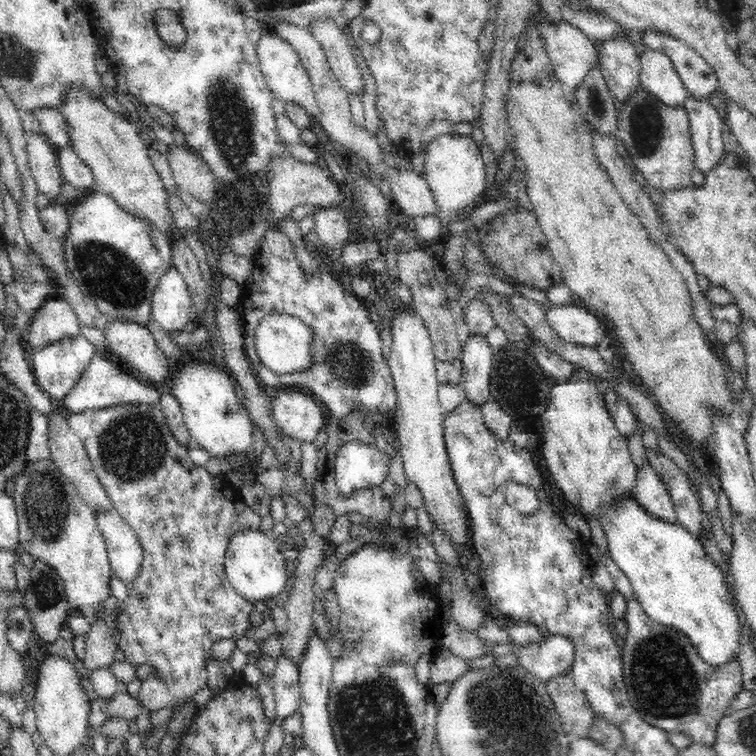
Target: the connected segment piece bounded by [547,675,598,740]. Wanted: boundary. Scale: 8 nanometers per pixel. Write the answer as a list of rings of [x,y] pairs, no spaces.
[[[571,675],[554,678],[547,684],[547,692],[553,701],[564,733],[572,740],[589,739],[590,728],[598,717],[586,695],[578,691],[575,679]]]

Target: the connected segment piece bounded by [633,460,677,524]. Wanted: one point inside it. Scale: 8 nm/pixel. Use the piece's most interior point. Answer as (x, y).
(650, 492)

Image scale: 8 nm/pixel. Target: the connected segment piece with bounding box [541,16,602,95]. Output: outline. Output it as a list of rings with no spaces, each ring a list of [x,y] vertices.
[[[542,16],[541,30],[543,31],[543,39],[545,40],[545,49],[549,56],[556,78],[562,83],[562,86],[572,95],[579,86],[591,75],[591,72],[600,67],[599,56],[601,53],[602,43],[592,40],[580,28],[570,23],[560,23],[555,27],[548,25]]]

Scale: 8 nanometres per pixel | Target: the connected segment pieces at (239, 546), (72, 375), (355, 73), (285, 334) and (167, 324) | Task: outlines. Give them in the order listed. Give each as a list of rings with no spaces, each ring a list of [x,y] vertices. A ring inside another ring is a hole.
[[[260,528],[242,529],[233,534],[225,554],[225,573],[229,581],[240,596],[252,602],[278,598],[290,577],[287,564],[276,537],[262,532]]]
[[[82,335],[79,337],[63,338],[44,348],[40,348],[40,350],[30,351],[29,359],[36,384],[50,398],[62,400],[72,390],[72,387],[76,386],[82,372],[86,370],[86,367],[91,363],[92,357],[97,352],[94,345]]]
[[[333,20],[314,23],[309,29],[315,34],[316,40],[322,43],[331,71],[338,79],[340,87],[348,97],[355,96],[361,100],[364,96],[365,81],[353,59],[347,38],[340,33]]]
[[[272,314],[266,317],[255,332],[257,353],[261,361],[277,373],[293,373],[311,370],[314,366],[317,333],[312,326],[296,317]]]
[[[170,267],[158,281],[153,294],[154,325],[160,326],[168,334],[183,331],[192,320],[193,304],[183,274],[176,267]]]

